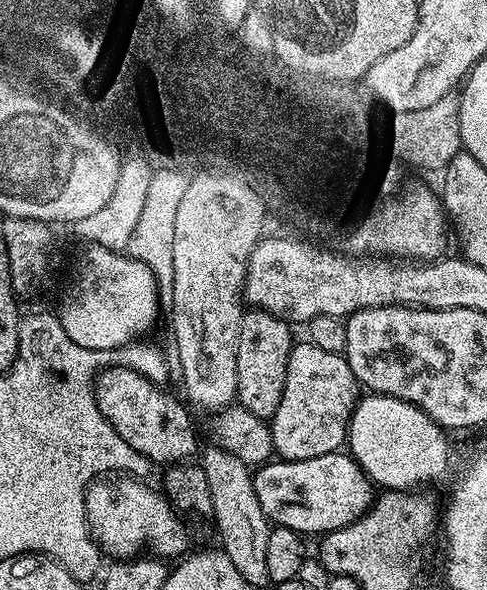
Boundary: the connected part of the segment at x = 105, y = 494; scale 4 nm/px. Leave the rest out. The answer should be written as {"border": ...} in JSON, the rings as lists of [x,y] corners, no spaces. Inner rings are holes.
{"border":[[[97,480],[94,481],[93,485],[89,487],[88,490],[85,491],[85,515],[87,516],[87,520],[89,521],[89,533],[93,535],[93,541],[97,543],[98,547],[106,555],[109,554],[111,556],[110,559],[113,560],[124,560],[124,559],[135,559],[142,552],[148,551],[150,555],[156,556],[161,560],[170,560],[169,558],[173,558],[172,560],[177,560],[182,557],[190,549],[189,546],[189,530],[184,526],[181,521],[183,521],[182,515],[178,513],[178,511],[174,510],[168,497],[164,493],[158,492],[156,494],[155,491],[152,490],[149,486],[144,486],[144,481],[141,480],[121,480],[125,482],[113,482],[117,480]]]}

